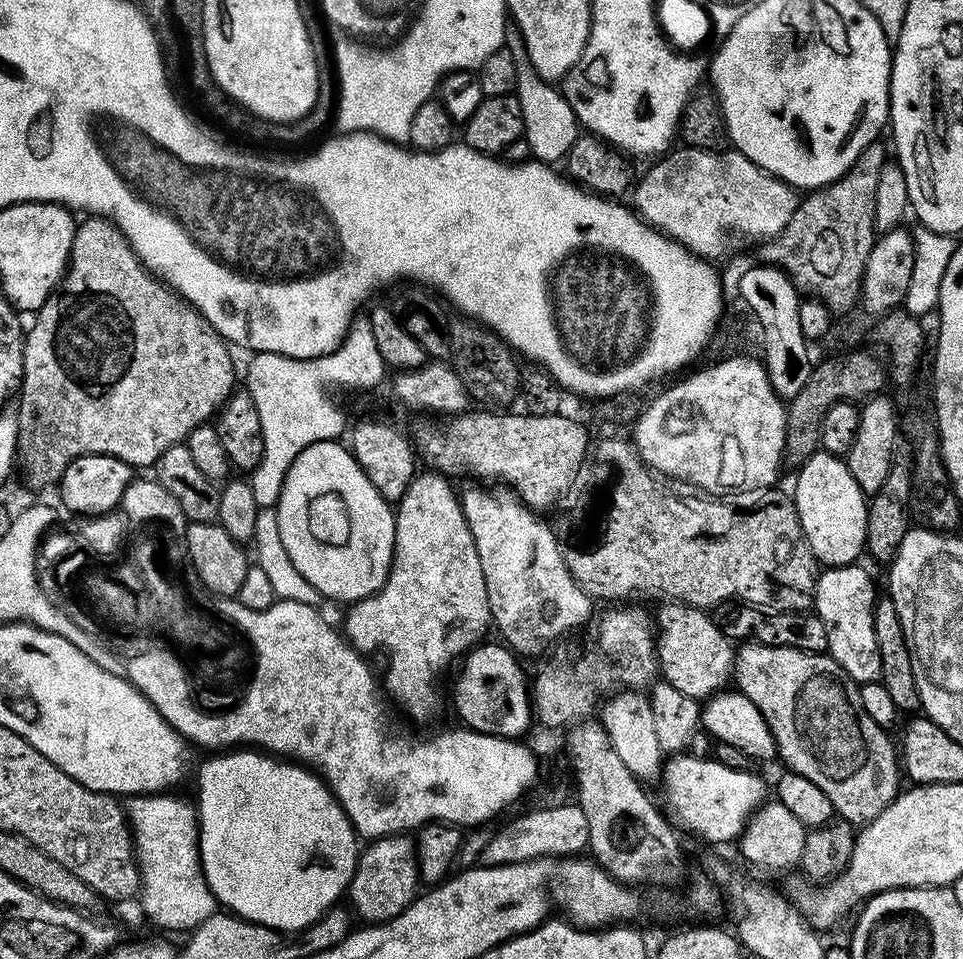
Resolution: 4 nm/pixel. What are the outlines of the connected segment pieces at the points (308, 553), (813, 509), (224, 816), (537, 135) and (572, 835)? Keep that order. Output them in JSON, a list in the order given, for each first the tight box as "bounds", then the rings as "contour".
[{"bounds":[275,441,396,602],"contour":[[[320,441],[302,450],[289,466],[289,472],[285,476],[284,485],[281,488],[281,496],[276,501],[275,510],[277,514],[278,526],[281,528],[282,543],[286,548],[286,553],[290,556],[290,561],[298,568],[298,573],[314,586],[314,590],[320,592],[321,597],[332,600],[348,600],[355,602],[365,600],[368,596],[375,596],[380,591],[380,587],[386,582],[388,571],[392,565],[392,551],[394,550],[394,538],[396,537],[396,517],[389,501],[383,500],[378,494],[378,490],[364,476],[360,469],[360,464],[356,457],[352,455],[347,447],[344,448],[340,442]]]},{"bounds":[796,450,868,568],"contour":[[[818,450],[804,464],[799,465],[796,476],[796,513],[808,544],[812,547],[812,554],[821,565],[837,568],[843,564],[855,564],[865,551],[864,539],[868,525],[868,500],[866,494],[854,482],[854,474],[850,474],[847,463],[841,457],[830,452]]]},{"bounds":[196,750,358,932],"contour":[[[224,750],[219,754],[212,754],[208,761],[200,768],[196,776],[196,788],[200,791],[200,804],[198,803],[198,823],[200,825],[200,865],[210,889],[216,896],[217,905],[223,906],[229,913],[235,914],[242,920],[252,924],[261,924],[267,928],[276,928],[279,932],[296,932],[299,928],[310,926],[319,920],[329,908],[337,903],[341,895],[352,882],[352,875],[356,869],[358,859],[358,837],[344,807],[335,796],[331,788],[315,771],[301,766],[296,762],[289,762],[284,758],[277,758],[272,754],[265,754],[260,750]]]},{"bounds":[504,22,580,164],"contour":[[[514,22],[505,23],[504,26],[504,47],[507,48],[514,61],[516,87],[514,95],[522,109],[523,118],[523,137],[527,140],[531,155],[541,163],[554,164],[556,160],[560,161],[567,157],[570,146],[574,144],[580,135],[579,115],[575,107],[567,102],[562,92],[549,81],[542,77],[534,70],[533,63],[530,62],[529,54],[526,51],[526,42],[522,38],[520,27]]]},{"bounds":[481,802,589,865],"contour":[[[566,802],[560,806],[530,812],[489,839],[481,856],[481,863],[490,865],[516,864],[529,859],[546,858],[549,856],[574,856],[582,848],[588,846],[589,832],[584,812],[574,802]]]}]

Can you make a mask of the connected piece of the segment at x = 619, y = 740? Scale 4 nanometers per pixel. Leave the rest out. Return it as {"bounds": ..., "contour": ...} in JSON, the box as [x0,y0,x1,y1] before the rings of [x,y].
{"bounds":[598,690,662,782],"contour":[[[617,690],[599,705],[598,716],[609,735],[610,746],[618,758],[622,758],[627,770],[641,782],[648,782],[655,776],[657,779],[662,772],[662,753],[658,746],[658,730],[654,727],[651,699],[640,690]]]}

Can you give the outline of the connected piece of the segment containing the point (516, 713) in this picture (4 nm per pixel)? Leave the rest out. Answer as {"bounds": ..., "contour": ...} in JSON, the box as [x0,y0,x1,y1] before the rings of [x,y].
{"bounds":[456,642,534,738],"contour":[[[481,642],[475,645],[463,661],[464,673],[456,684],[456,692],[460,695],[460,716],[473,732],[495,733],[501,738],[516,738],[519,737],[519,732],[526,731],[528,723],[533,723],[534,720],[534,700],[530,695],[530,680],[529,677],[524,677],[524,672],[516,661],[517,653],[513,649],[503,643],[500,643],[501,645],[488,643]]]}

